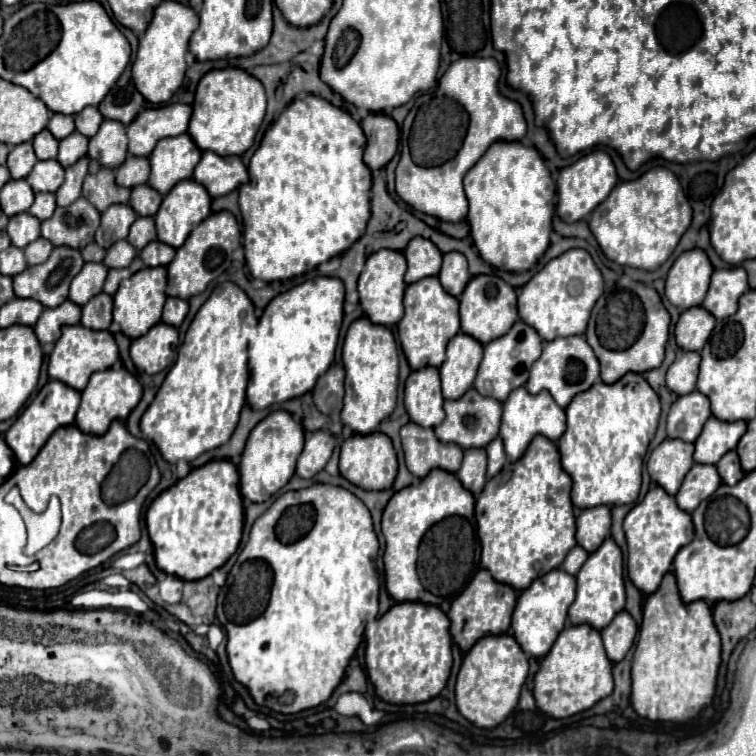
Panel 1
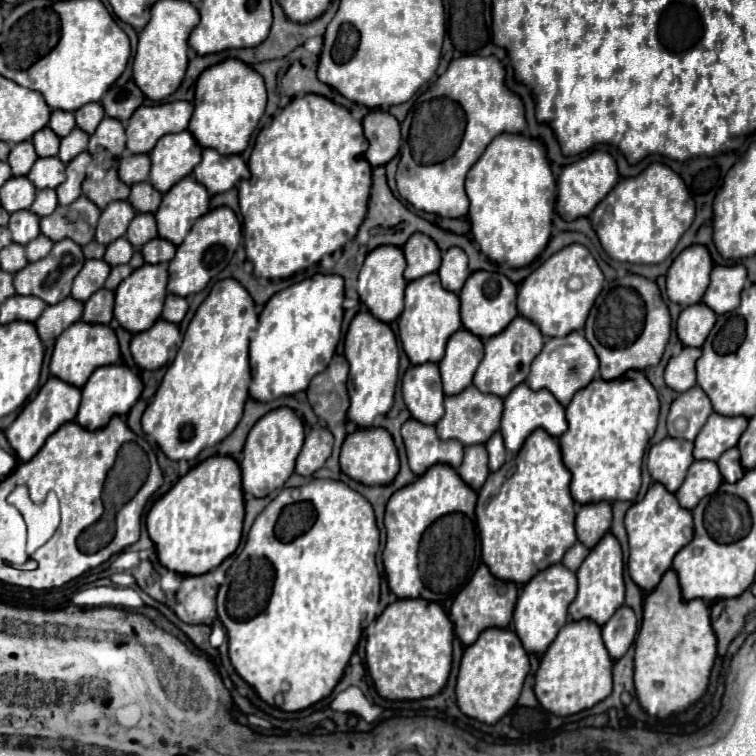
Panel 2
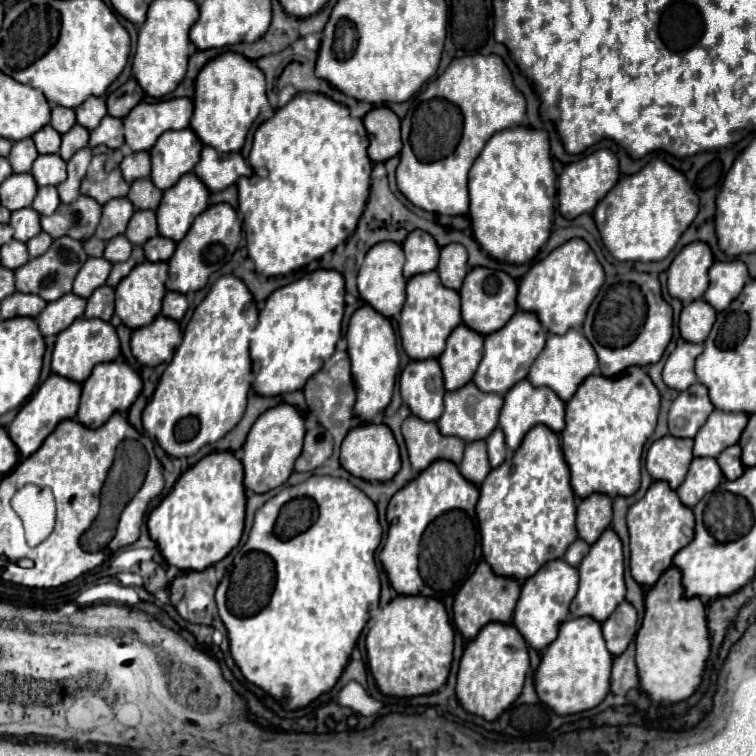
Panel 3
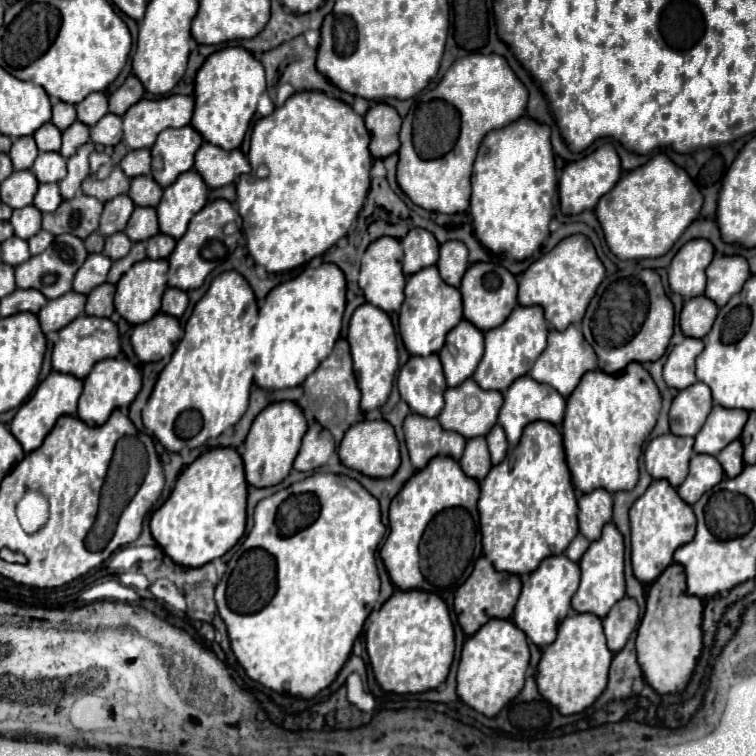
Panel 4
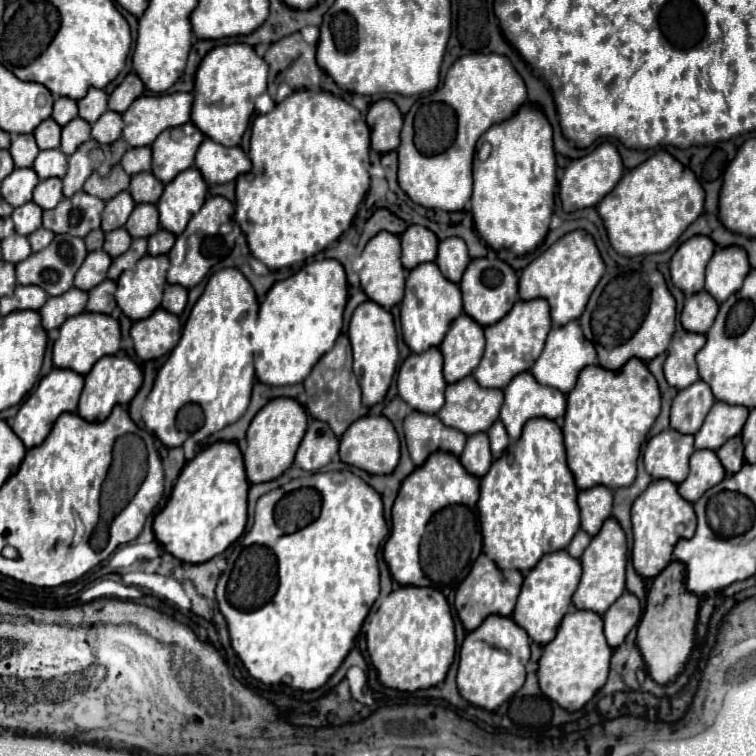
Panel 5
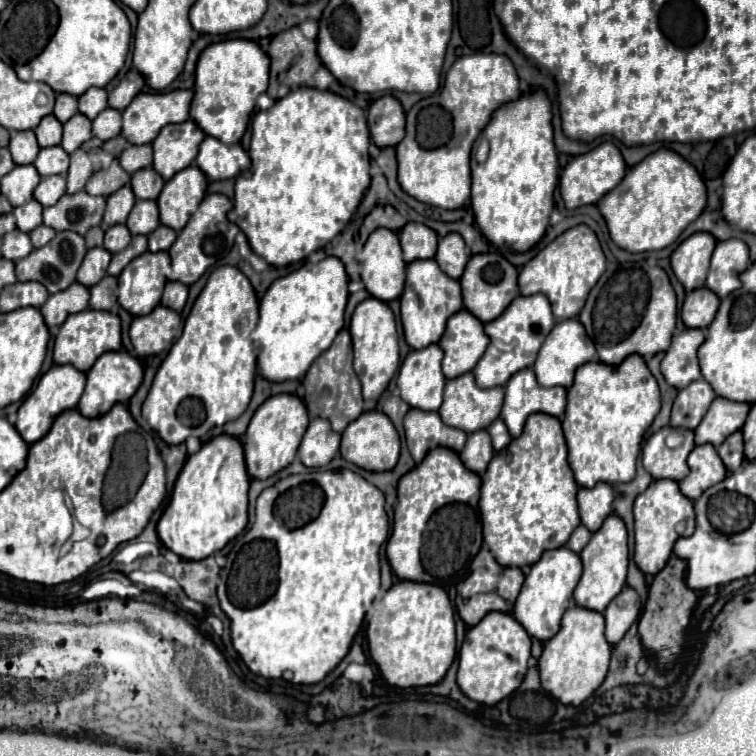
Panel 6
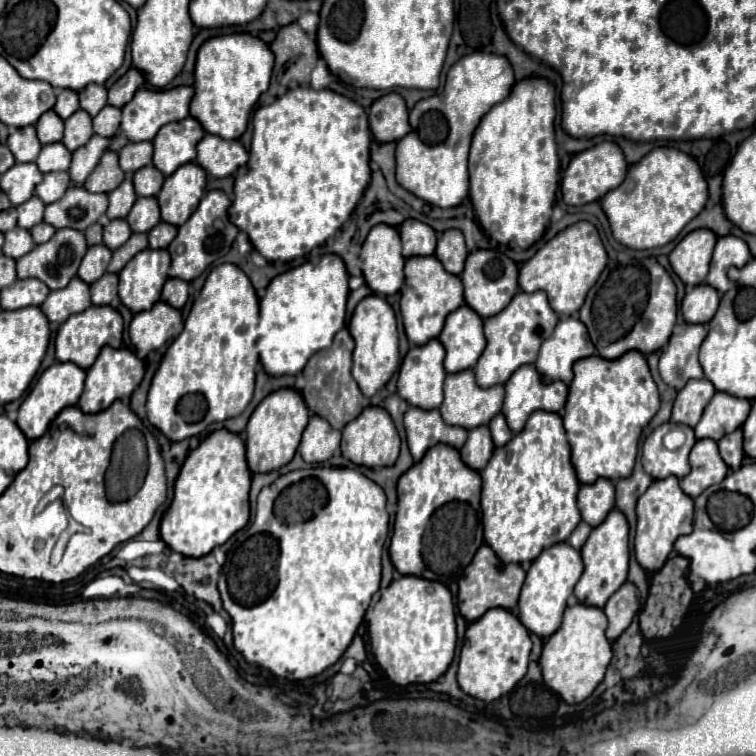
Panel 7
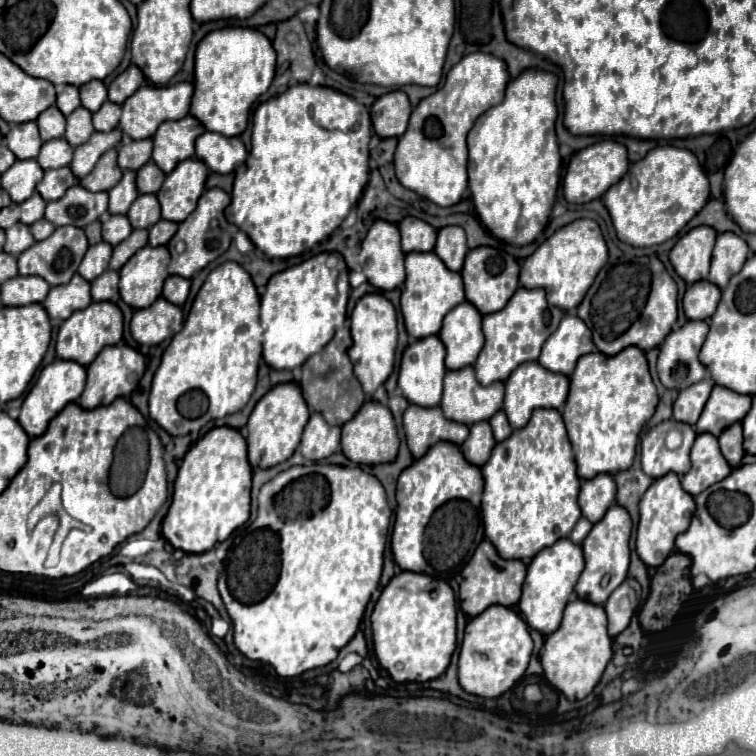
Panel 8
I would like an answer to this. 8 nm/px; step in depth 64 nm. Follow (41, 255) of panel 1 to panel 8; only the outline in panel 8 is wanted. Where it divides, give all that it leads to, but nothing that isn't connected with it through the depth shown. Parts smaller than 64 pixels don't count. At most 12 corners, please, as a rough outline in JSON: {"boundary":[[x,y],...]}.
{"boundary":[[38,220],[30,226],[36,240],[48,238],[54,226],[48,220]]}

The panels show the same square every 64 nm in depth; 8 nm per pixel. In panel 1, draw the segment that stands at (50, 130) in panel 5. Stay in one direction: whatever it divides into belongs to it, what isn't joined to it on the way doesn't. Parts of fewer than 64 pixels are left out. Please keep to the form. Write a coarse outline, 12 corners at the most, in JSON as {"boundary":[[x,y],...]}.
{"boundary":[[48,130],[36,134],[32,144],[38,160],[58,154],[58,140]]}

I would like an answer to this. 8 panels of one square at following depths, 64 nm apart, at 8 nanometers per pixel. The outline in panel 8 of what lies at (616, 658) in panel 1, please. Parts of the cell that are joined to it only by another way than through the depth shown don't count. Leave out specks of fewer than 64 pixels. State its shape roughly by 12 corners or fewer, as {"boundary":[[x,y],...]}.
{"boundary":[[626,578],[604,604],[608,634],[618,636],[640,604],[640,584]]}

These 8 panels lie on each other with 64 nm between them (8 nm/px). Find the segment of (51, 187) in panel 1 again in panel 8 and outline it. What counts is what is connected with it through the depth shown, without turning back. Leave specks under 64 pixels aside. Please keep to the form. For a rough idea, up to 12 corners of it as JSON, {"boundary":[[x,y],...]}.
{"boundary":[[64,138],[48,140],[36,160],[42,170],[70,166],[74,148]]}

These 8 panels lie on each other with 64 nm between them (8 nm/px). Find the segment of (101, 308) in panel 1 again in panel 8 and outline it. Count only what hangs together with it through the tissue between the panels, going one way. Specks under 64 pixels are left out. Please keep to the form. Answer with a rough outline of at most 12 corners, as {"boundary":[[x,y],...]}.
{"boundary":[[106,270],[92,282],[94,302],[118,300],[118,272]]}

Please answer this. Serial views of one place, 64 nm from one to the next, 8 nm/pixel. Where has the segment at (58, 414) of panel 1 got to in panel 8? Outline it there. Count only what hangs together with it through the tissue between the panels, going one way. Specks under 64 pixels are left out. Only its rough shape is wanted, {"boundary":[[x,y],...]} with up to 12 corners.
{"boundary":[[72,360],[48,364],[22,402],[18,422],[30,438],[86,384]]}

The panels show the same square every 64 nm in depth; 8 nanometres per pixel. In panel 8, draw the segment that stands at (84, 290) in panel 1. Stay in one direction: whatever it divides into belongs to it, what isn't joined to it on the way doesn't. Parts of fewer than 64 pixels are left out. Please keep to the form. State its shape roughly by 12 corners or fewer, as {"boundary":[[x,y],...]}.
{"boundary":[[90,246],[78,274],[92,282],[108,268],[112,246]]}

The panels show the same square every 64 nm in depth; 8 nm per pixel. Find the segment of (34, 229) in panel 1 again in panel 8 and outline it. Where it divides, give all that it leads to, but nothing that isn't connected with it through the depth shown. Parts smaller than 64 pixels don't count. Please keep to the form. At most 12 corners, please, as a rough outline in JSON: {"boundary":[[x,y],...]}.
{"boundary":[[34,192],[20,204],[20,222],[30,226],[44,216],[44,198]]}

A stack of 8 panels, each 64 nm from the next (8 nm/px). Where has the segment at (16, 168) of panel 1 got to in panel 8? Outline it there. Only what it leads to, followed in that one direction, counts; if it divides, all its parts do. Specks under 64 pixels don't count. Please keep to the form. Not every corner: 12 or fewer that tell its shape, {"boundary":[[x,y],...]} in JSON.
{"boundary":[[36,122],[12,126],[8,148],[18,160],[42,146]]}

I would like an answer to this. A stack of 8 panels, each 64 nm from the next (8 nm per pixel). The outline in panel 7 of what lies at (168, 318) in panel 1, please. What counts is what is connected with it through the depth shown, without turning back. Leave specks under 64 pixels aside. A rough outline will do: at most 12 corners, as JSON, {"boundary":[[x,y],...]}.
{"boundary":[[166,280],[162,302],[180,310],[188,300],[188,282]]}

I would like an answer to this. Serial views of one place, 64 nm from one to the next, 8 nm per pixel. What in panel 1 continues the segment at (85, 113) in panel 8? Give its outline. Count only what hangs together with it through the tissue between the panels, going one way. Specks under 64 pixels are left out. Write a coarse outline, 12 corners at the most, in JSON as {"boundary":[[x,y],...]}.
{"boundary":[[74,132],[60,140],[56,160],[64,168],[88,154],[88,138]]}

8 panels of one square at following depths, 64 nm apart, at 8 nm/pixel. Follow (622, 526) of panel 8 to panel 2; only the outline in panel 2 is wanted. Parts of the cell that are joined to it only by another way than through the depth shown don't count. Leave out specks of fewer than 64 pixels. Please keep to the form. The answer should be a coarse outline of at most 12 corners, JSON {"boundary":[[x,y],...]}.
{"boundary":[[606,534],[578,568],[572,620],[604,626],[624,604],[624,562]]}

